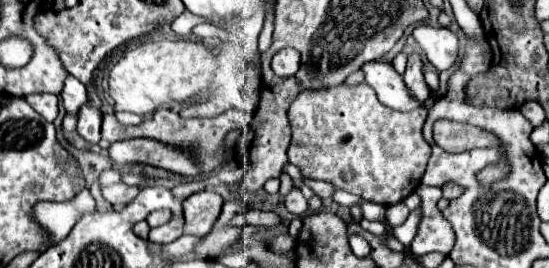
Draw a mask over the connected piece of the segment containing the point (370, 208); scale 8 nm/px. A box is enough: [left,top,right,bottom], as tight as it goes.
[357,201,385,221]

